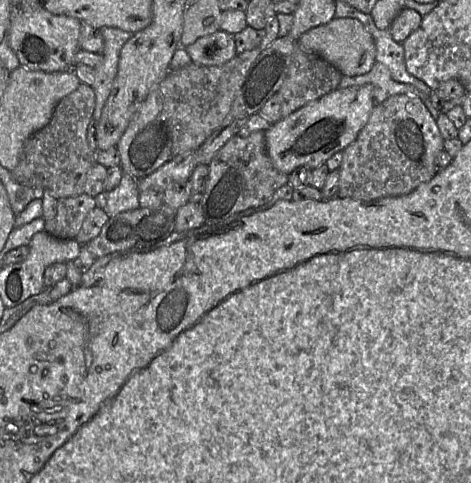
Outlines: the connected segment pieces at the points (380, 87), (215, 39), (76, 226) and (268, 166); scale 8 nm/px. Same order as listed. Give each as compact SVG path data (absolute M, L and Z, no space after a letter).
M375 62L371 70L358 76L342 75L339 87L346 89L353 86L363 86L370 84L373 86L373 100L376 104L382 103L392 95L407 94L416 95L421 100L426 99L425 95L416 87L406 83L400 83L393 79L389 69L382 63Z
M221 29L198 38L185 50L192 63L205 66L222 65L237 55L234 35Z
M85 193L58 199L56 214L45 220L44 230L58 239L75 239L85 217L95 207L95 199Z
M255 131L247 137L233 136L213 156L208 168L204 195L199 201L206 224L221 223L239 212L265 204L280 187L288 183L288 175L278 171L268 156L264 131Z

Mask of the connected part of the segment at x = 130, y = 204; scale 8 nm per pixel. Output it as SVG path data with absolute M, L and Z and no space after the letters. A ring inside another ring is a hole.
M123 173L118 186L109 192L103 210L111 218L121 212L135 210L137 208L139 208L137 179Z

